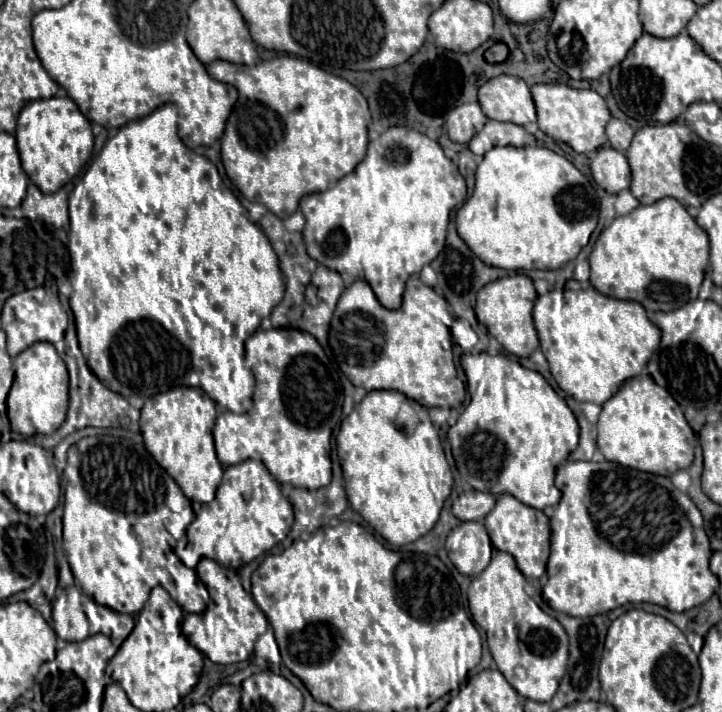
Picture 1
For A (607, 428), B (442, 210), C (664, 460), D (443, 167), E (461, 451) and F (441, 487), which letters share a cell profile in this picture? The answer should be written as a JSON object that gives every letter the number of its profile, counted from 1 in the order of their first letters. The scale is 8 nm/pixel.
{"A":1,"B":2,"C":1,"D":2,"E":3,"F":4}

